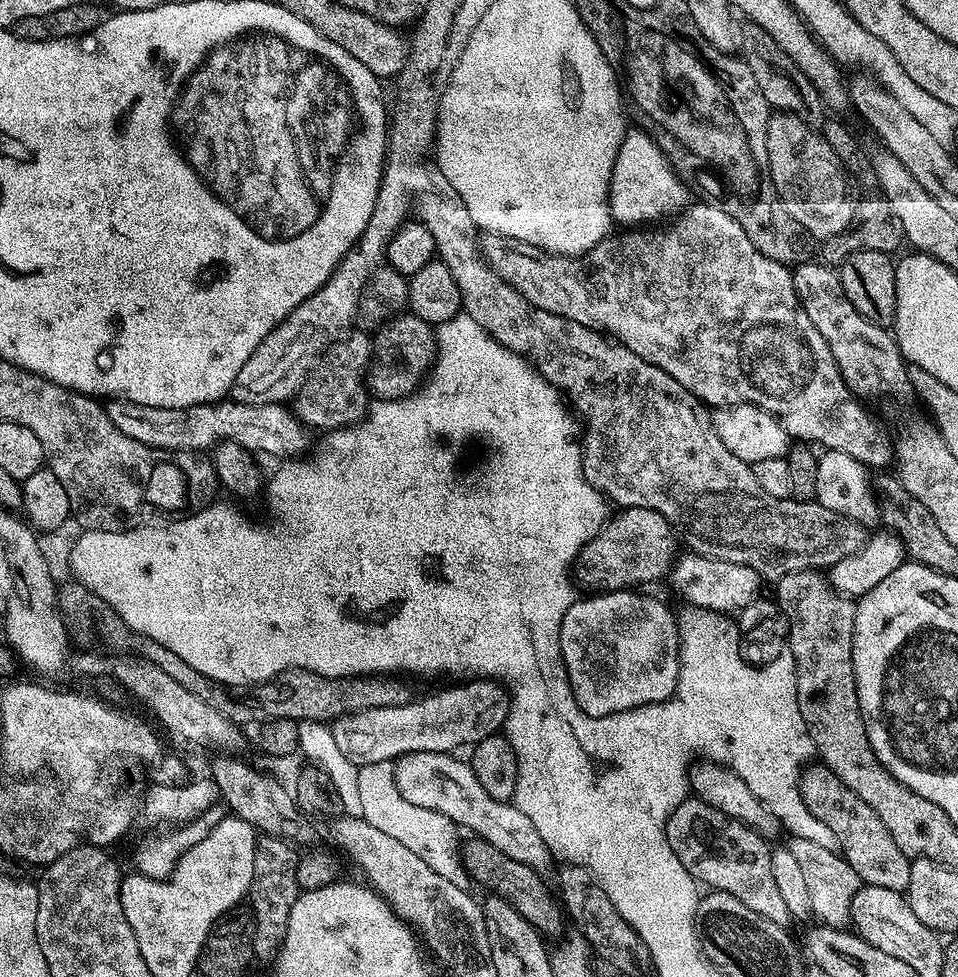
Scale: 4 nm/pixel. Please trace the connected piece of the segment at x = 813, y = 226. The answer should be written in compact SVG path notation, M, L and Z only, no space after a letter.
M773 111L768 118L762 147L767 154L766 169L775 186L781 209L817 241L823 242L849 227L855 203L846 194L846 169L824 136L790 112Z

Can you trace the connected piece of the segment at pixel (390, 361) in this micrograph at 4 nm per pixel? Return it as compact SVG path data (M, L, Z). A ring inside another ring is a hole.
M411 314L394 316L374 333L366 387L376 400L397 400L408 396L421 387L435 359L436 334L433 325Z

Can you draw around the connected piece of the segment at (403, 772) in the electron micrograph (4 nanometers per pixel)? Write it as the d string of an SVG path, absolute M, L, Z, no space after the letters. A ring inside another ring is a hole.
M447 752L406 753L395 761L398 790L406 801L413 803L414 806L437 811L438 814L445 815L461 829L469 828L472 831L469 833L473 837L490 842L490 846L498 846L498 850L514 858L514 862L522 862L537 870L545 870L544 868L550 867L552 860L554 861L554 853L548 848L542 834L538 834L538 826L534 826L534 822L530 822L530 818L526 818L526 814L522 814L522 810L518 810L515 803L490 798L490 794L486 794L486 789L482 787L482 782L478 782L471 763L467 759L459 760L458 756Z

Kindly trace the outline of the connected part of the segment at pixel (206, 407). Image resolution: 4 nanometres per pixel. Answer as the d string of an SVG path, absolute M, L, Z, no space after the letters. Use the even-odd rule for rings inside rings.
M225 398L215 404L199 404L189 408L155 408L131 404L128 400L113 399L110 404L112 421L120 430L138 442L151 448L173 450L172 448L208 448L215 440L233 440L233 445L248 449L249 453L269 452L270 455L295 457L304 449L305 425L296 419L284 404L238 404L231 398Z

